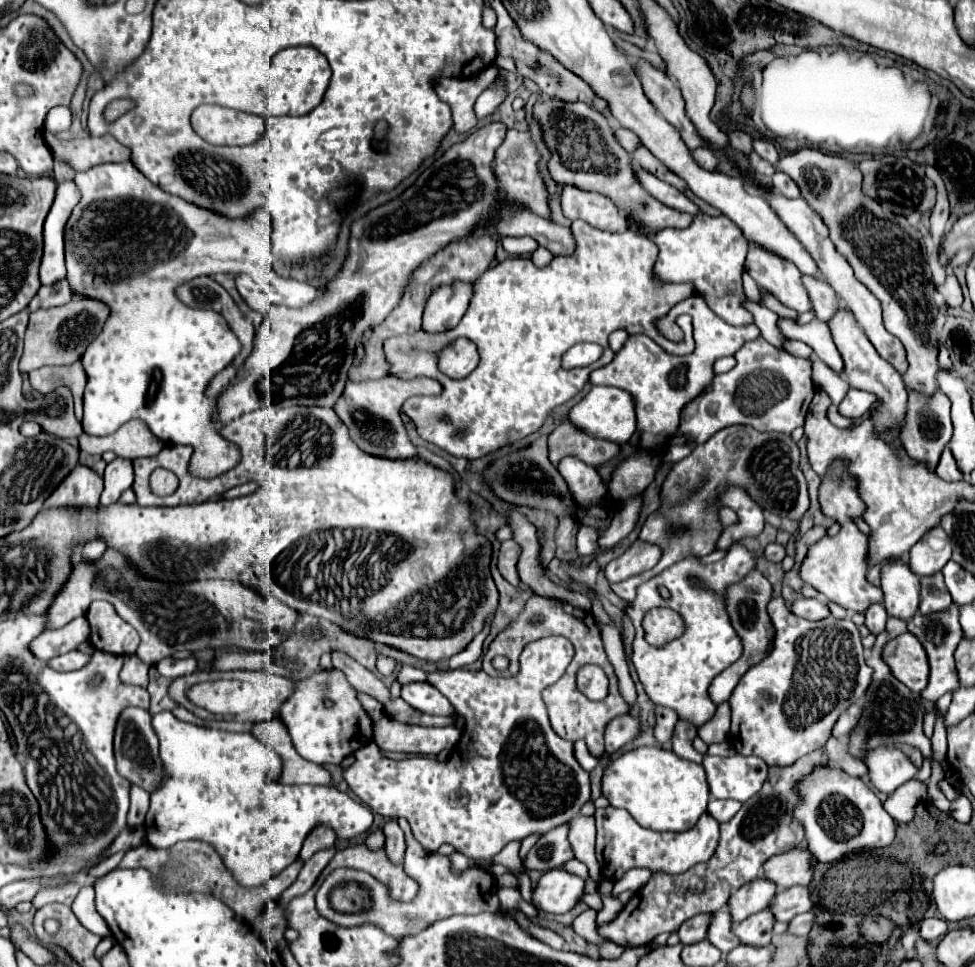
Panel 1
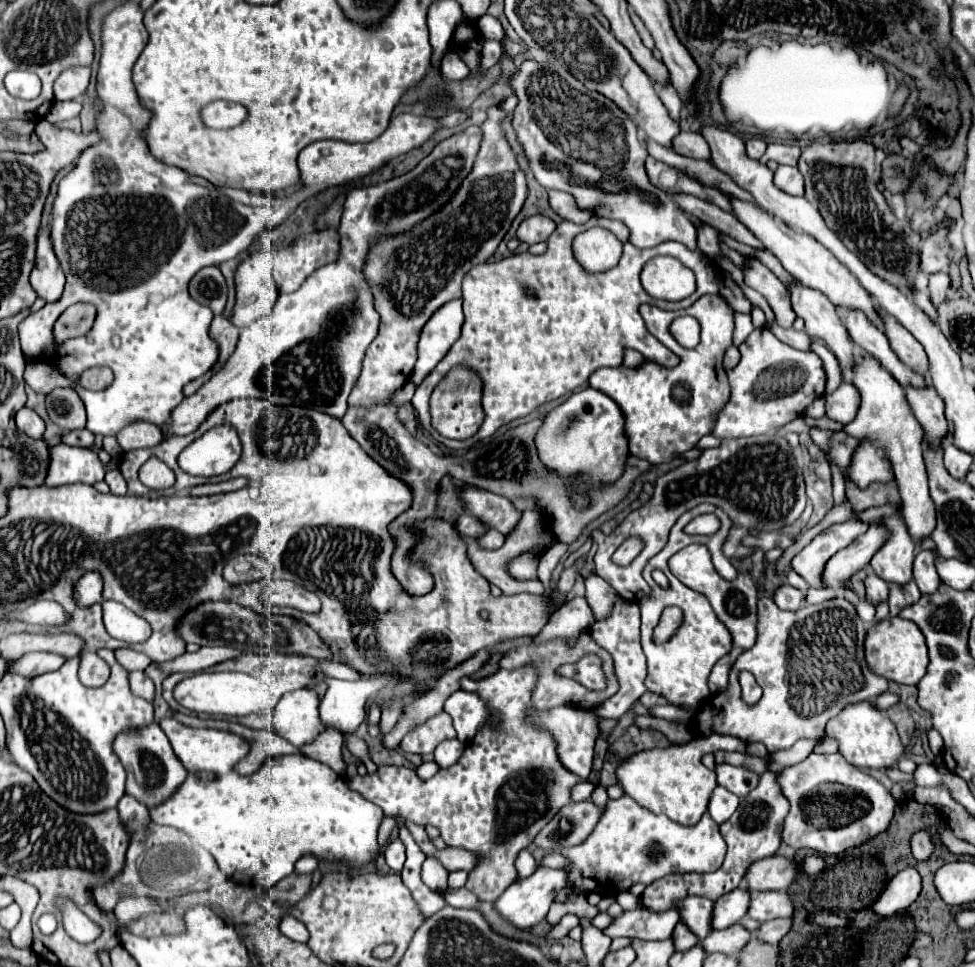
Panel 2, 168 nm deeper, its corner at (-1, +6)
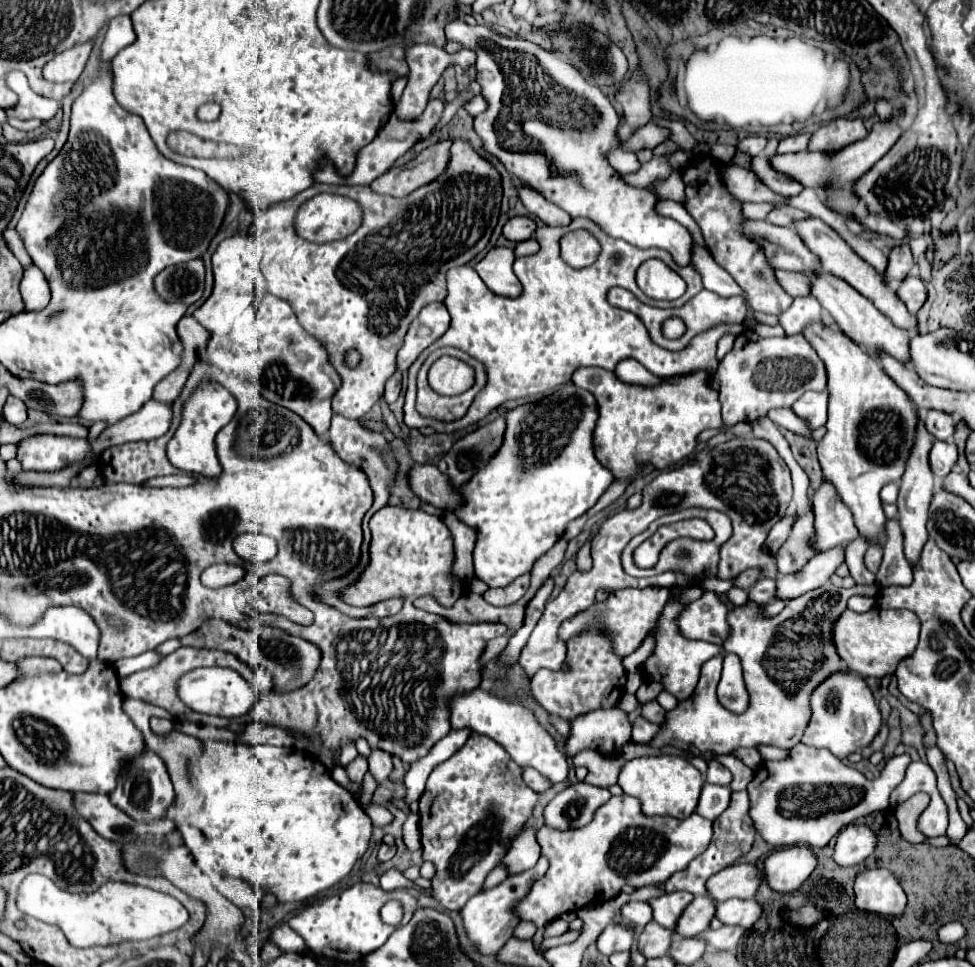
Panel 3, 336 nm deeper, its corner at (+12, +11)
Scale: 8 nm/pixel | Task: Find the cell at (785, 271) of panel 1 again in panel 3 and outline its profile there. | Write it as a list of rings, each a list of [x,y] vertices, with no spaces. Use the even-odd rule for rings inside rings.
[[[819,320],[807,326],[803,334],[825,362],[829,376],[827,434],[817,444],[823,476],[833,482],[837,494],[849,504],[859,532],[873,542],[883,542],[887,518],[883,514],[879,490],[889,482],[899,482],[905,472],[905,460],[909,458],[917,432],[917,408],[883,372],[881,364],[837,328],[823,326]]]

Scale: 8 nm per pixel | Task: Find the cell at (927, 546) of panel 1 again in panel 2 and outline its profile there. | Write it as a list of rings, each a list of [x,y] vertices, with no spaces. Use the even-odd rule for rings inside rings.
[[[862,353],[862,361],[850,369],[850,381],[860,391],[862,403],[856,419],[848,423],[844,431],[850,437],[874,437],[874,441],[882,441],[882,449],[886,449],[890,465],[894,465],[902,497],[902,517],[910,529],[910,537],[914,537],[914,543],[920,545],[924,539],[932,537],[932,529],[936,525],[936,509],[928,493],[928,475],[920,449],[922,425],[918,425],[918,419],[910,413],[902,385],[898,385],[898,381],[894,381],[894,377],[890,377],[890,373],[886,373],[886,369],[882,369],[882,365],[868,353]]]

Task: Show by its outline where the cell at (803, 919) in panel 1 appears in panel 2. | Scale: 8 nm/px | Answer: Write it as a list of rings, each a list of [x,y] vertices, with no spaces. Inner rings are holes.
[[[792,917],[766,921],[758,931],[758,939],[766,943],[780,943],[780,939],[790,931],[790,925],[792,925]]]

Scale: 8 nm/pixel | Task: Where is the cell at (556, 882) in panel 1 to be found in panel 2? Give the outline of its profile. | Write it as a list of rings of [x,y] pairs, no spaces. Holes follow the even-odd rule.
[[[538,867],[534,871],[534,875],[526,877],[526,879],[516,879],[496,901],[496,909],[500,911],[500,915],[508,921],[512,921],[516,927],[520,929],[530,929],[536,923],[540,923],[546,915],[548,909],[552,905],[552,901],[556,899],[556,893],[560,893],[566,887],[568,881],[568,873],[562,869],[546,869],[546,867]]]

